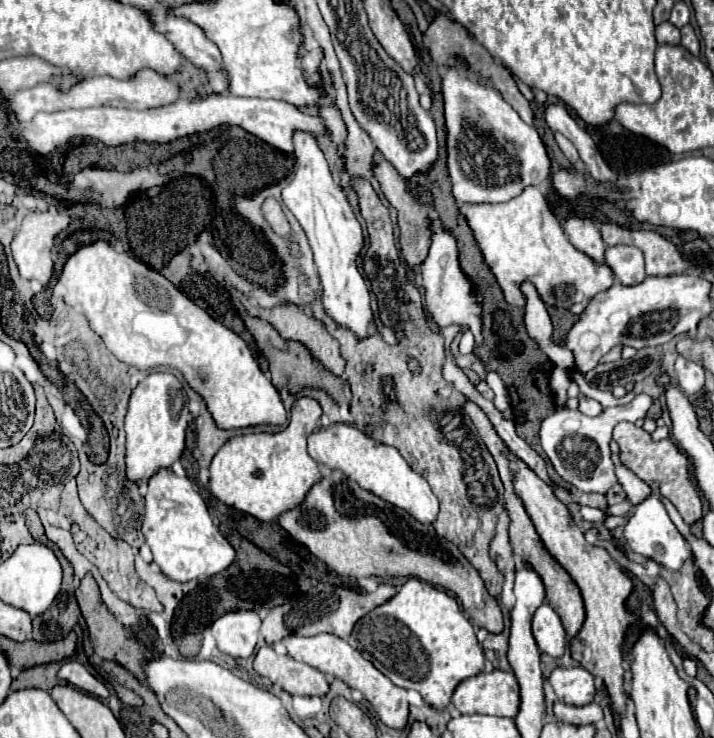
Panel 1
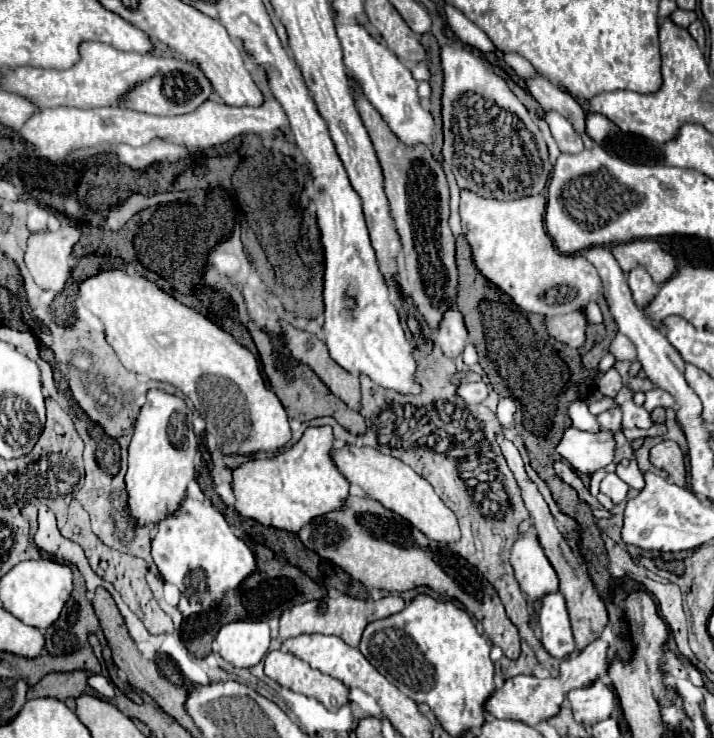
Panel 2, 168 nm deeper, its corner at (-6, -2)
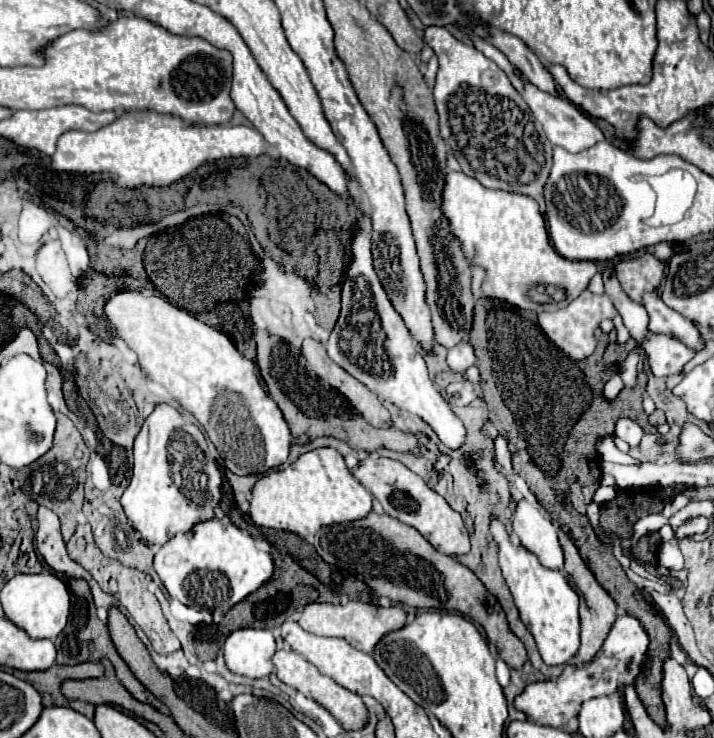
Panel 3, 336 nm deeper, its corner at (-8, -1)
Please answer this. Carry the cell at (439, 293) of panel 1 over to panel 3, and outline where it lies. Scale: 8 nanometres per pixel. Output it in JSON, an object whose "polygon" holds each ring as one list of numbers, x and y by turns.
{"polygon":[[462,341,460,345,456,345,456,349,448,349,448,365,454,373,464,375,466,369,470,369,474,363,476,363,476,357,474,357,468,341]]}

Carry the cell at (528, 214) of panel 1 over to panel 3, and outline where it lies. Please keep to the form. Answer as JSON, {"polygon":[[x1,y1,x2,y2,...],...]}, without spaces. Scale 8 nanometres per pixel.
{"polygon":[[448,171,442,187,442,213,450,221,450,233,460,241,466,259,486,271,482,293,490,299,506,301,518,309,530,311,558,311,572,303,590,283,596,273,596,263,592,261,570,261,554,251,548,241,546,225,540,215,538,203,532,197,508,193,502,189,488,189,478,179,468,177,462,171]]}

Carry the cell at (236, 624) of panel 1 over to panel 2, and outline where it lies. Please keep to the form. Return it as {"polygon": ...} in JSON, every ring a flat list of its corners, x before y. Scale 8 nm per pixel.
{"polygon":[[236,620,220,628,216,636,218,652,224,660,238,668,256,666,268,652,270,626,268,622]]}

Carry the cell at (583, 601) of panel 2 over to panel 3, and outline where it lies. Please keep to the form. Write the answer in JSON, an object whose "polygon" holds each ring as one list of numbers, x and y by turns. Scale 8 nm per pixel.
{"polygon":[[560,531,560,545,564,549,564,573,566,573,568,581,576,587,576,591,582,595,582,599,580,599,580,625,582,625,580,637,582,637,582,645,580,645,580,651,578,651,576,657,578,657,580,663,586,663,586,661,590,661,600,651,604,639,608,637,608,633,612,629,612,623,618,617,618,605,606,593,606,589,596,581,596,577,592,575,588,565,582,561,576,545,572,543,572,539,564,531]]}

